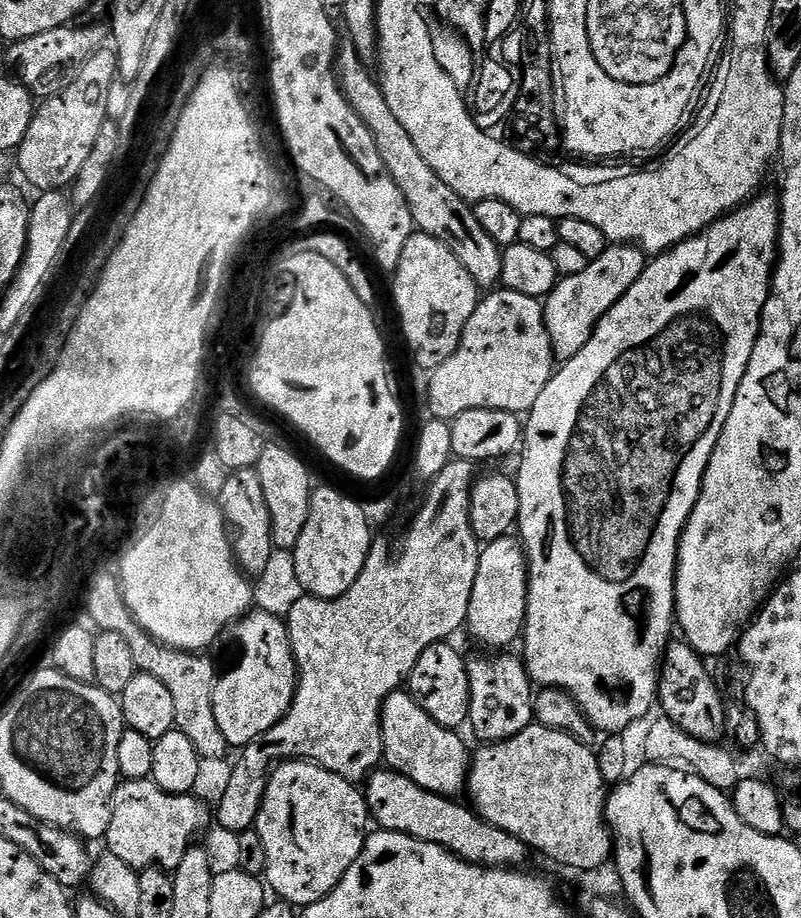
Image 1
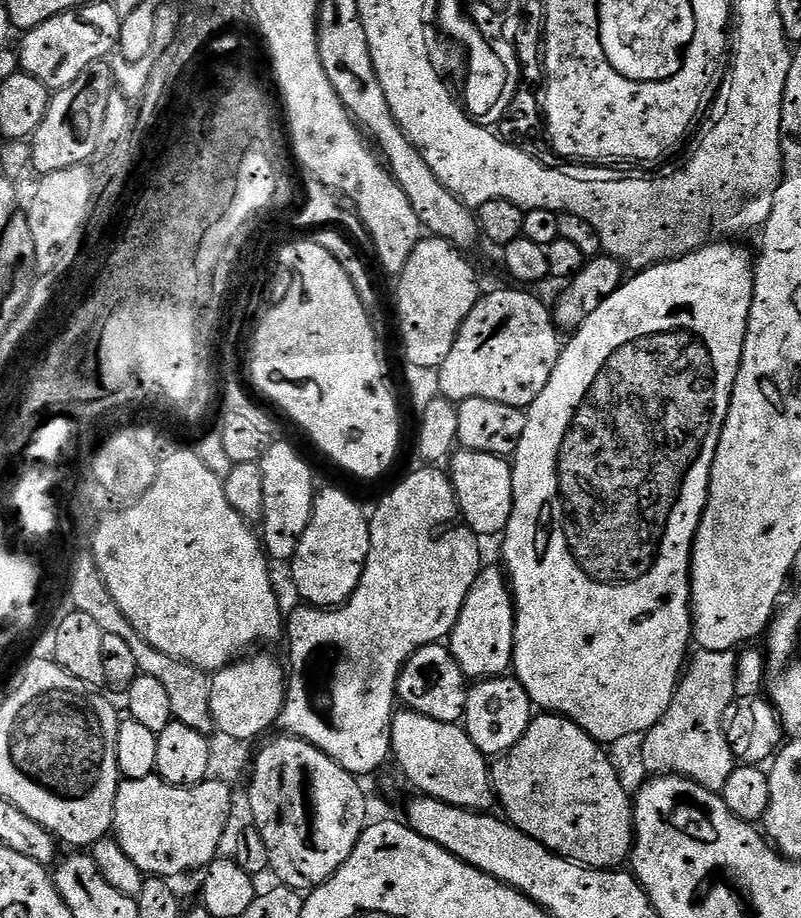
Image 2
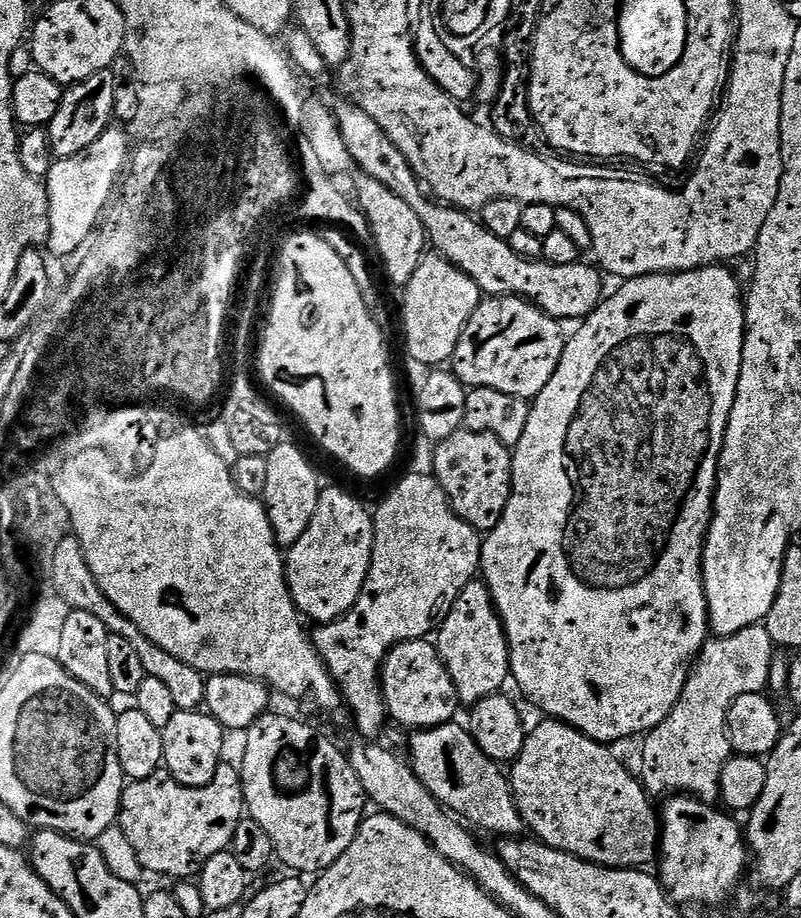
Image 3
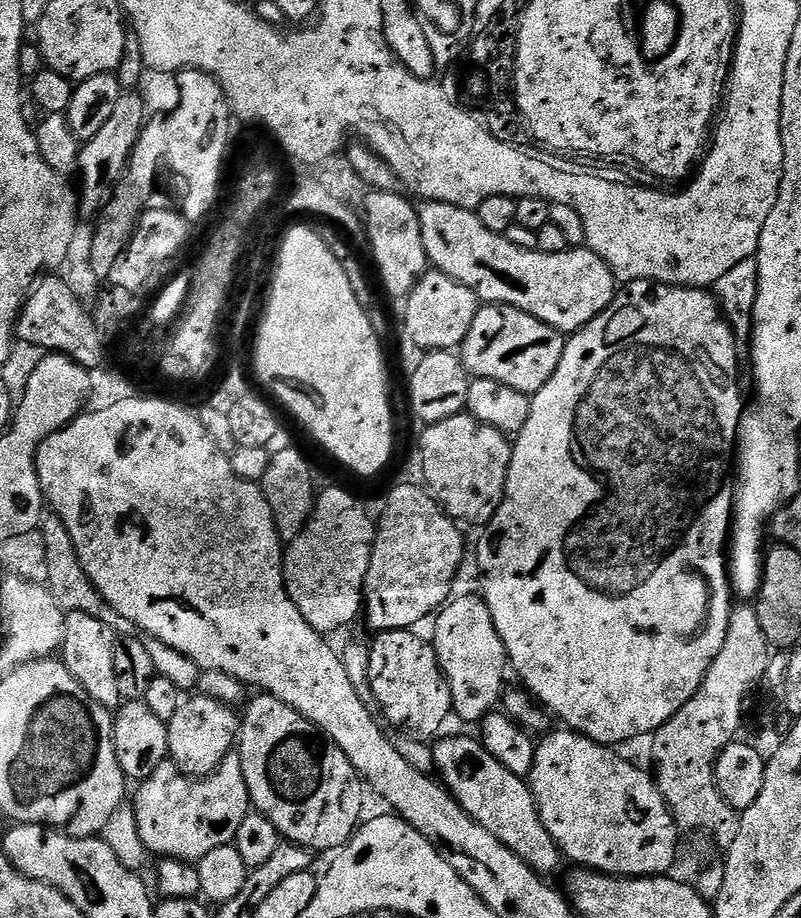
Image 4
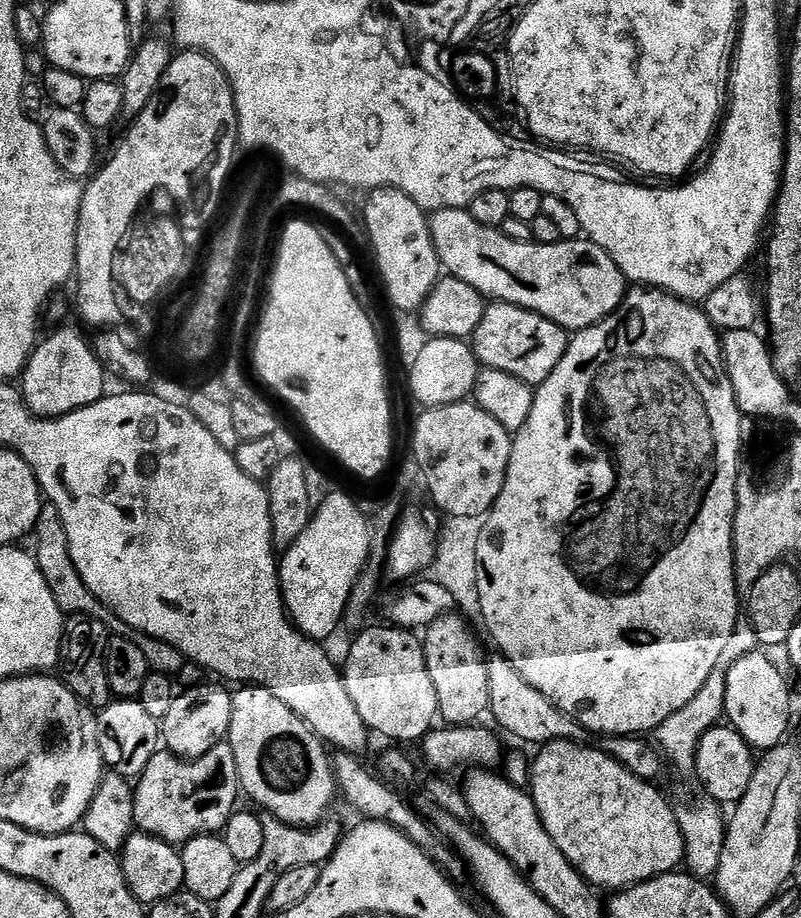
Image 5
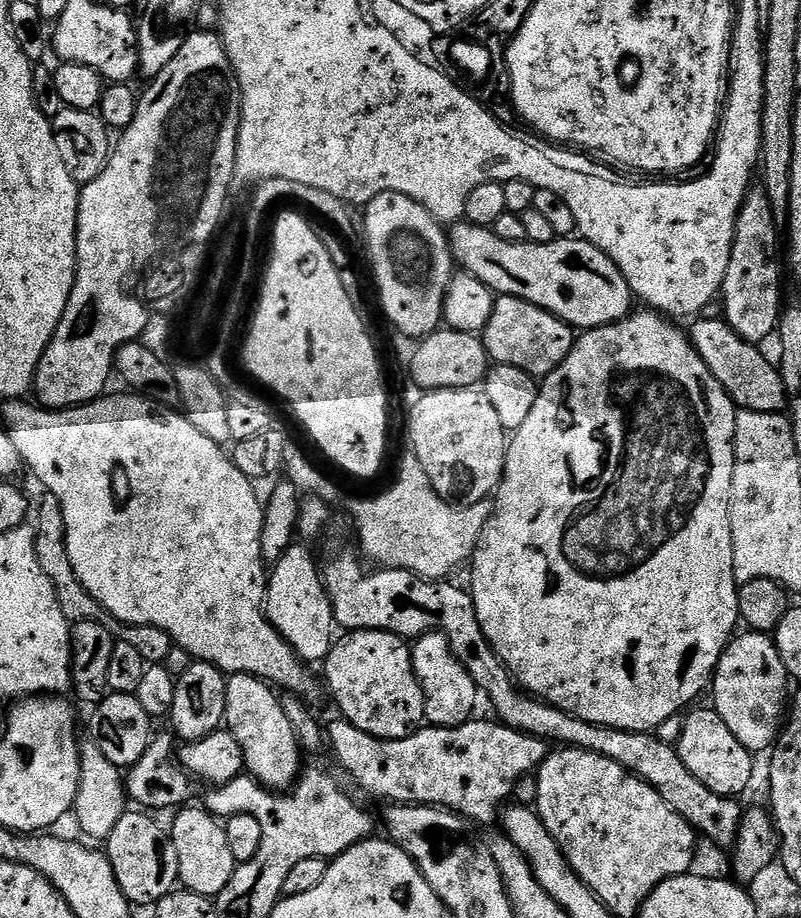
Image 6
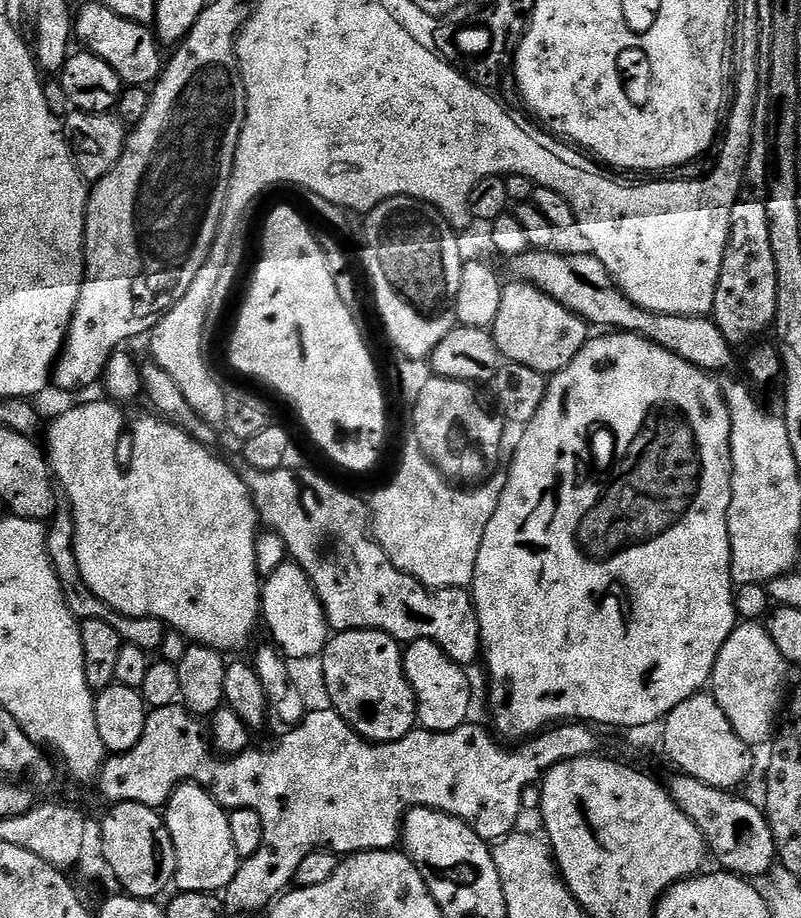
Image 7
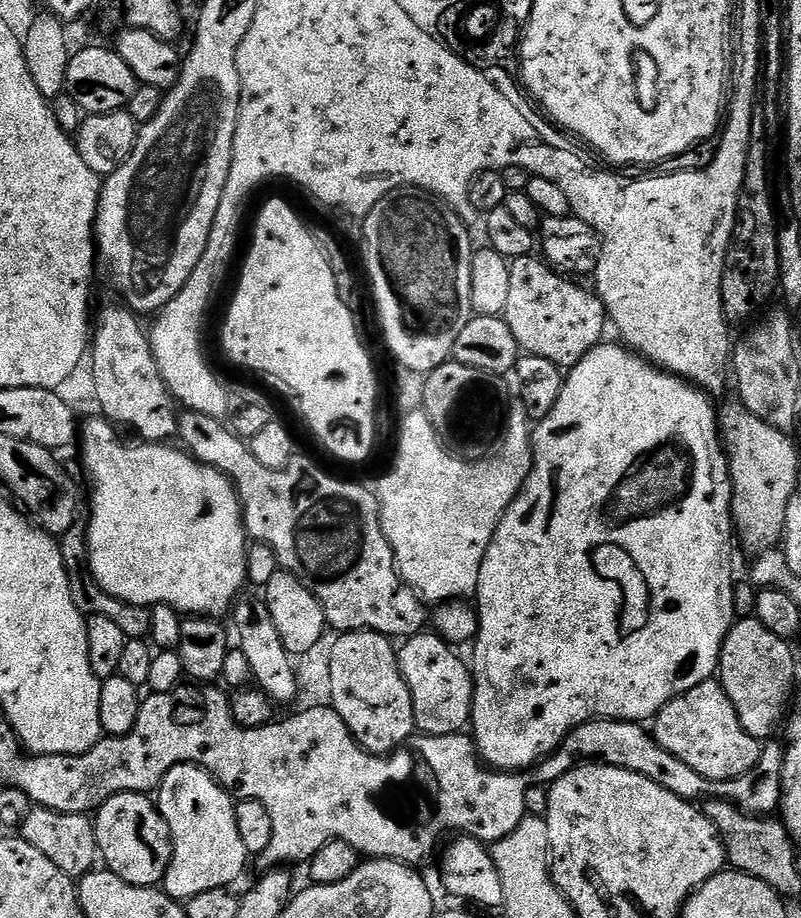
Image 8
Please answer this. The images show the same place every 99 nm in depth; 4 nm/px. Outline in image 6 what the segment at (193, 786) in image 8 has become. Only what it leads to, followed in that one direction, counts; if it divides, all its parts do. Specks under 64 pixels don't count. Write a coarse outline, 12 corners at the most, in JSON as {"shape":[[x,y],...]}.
{"shape":[[207,807],[170,824],[179,883],[216,898],[238,865]]}

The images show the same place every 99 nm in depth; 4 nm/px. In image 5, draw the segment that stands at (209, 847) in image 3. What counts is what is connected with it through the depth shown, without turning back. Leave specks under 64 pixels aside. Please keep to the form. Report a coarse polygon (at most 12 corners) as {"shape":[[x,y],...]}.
{"shape":[[227,742],[157,750],[134,784],[139,831],[183,846],[223,833],[242,789]]}

